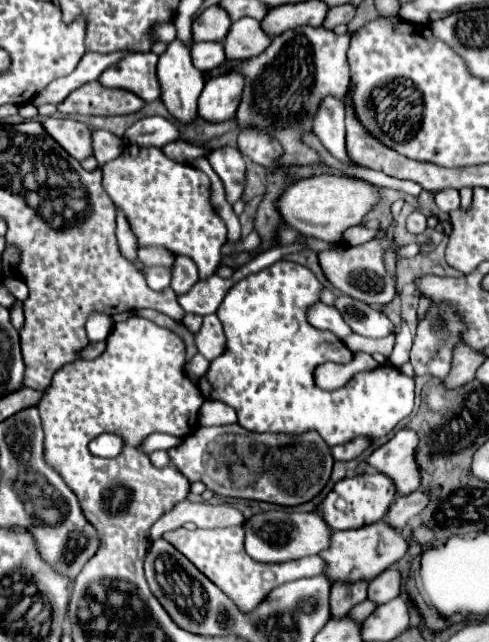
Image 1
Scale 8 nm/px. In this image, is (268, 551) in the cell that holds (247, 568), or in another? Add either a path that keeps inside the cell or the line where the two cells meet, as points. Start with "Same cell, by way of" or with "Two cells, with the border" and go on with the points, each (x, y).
Two cells, with the border (243, 524), (245, 529), (244, 547), (246, 553), (254, 561), (280, 564), (303, 559), (304, 557), (319, 556)

